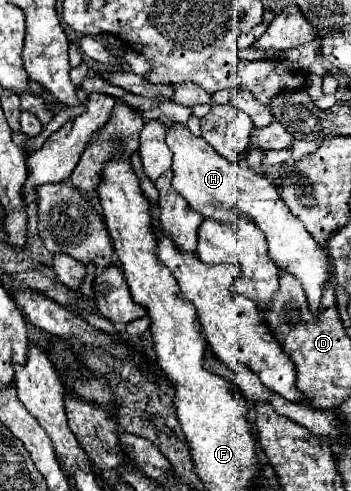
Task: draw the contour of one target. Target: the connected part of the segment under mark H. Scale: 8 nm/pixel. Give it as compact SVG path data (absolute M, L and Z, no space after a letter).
M173 124L167 130L165 142L173 152L173 188L185 196L189 206L199 214L217 220L231 220L235 216L235 208L239 208L239 214L247 214L263 230L273 262L279 268L289 270L301 282L309 300L309 308L317 312L325 280L331 276L331 258L323 248L317 246L305 226L289 212L271 178L225 160L203 138L193 136L183 124Z

